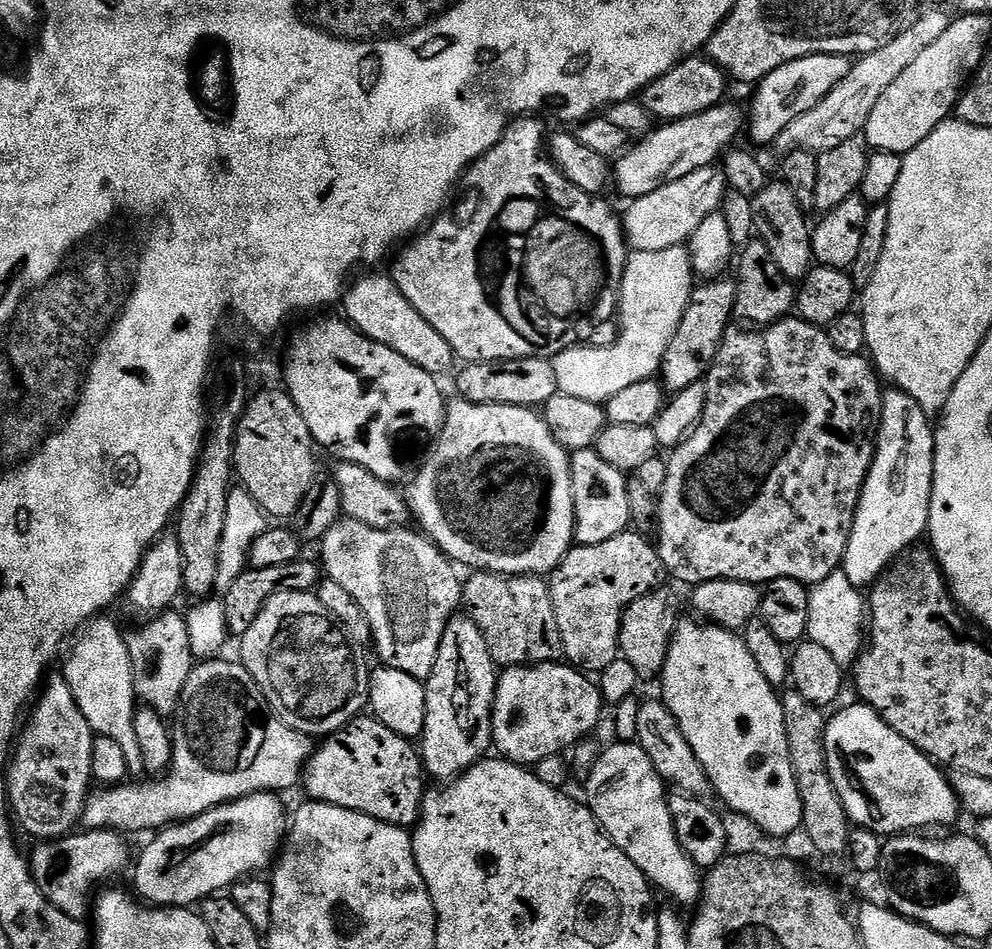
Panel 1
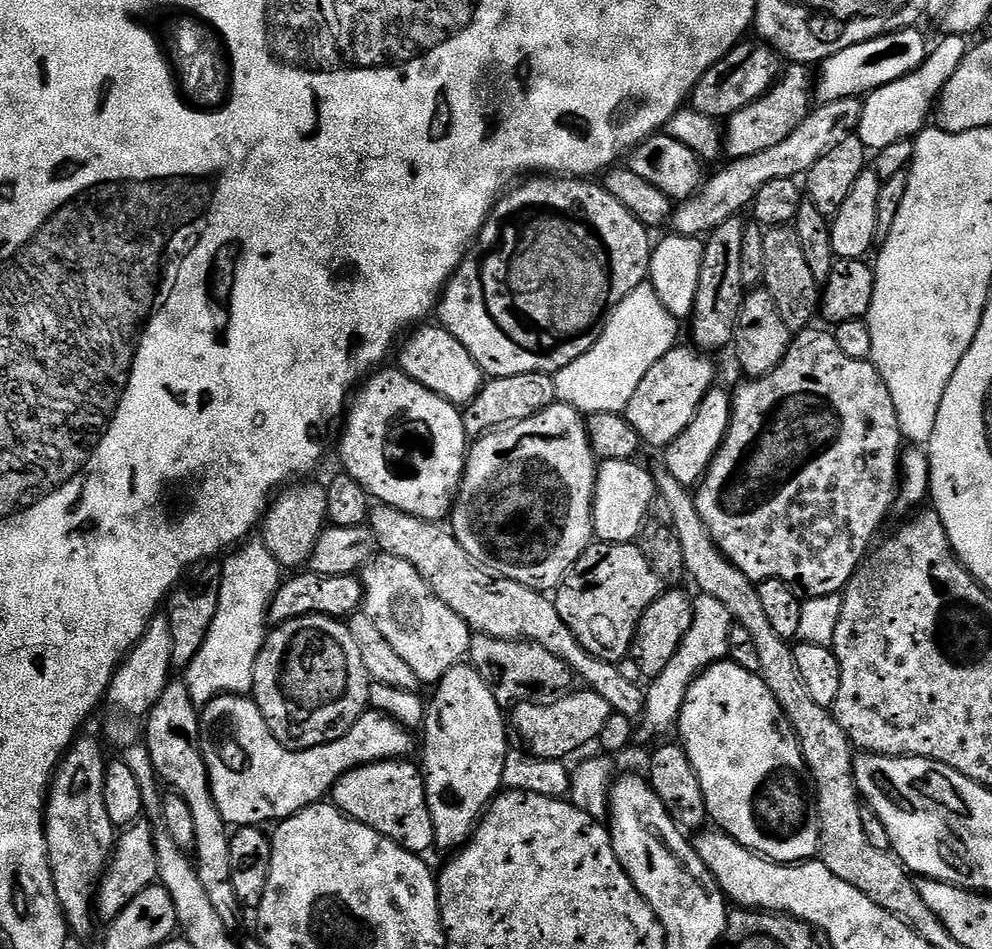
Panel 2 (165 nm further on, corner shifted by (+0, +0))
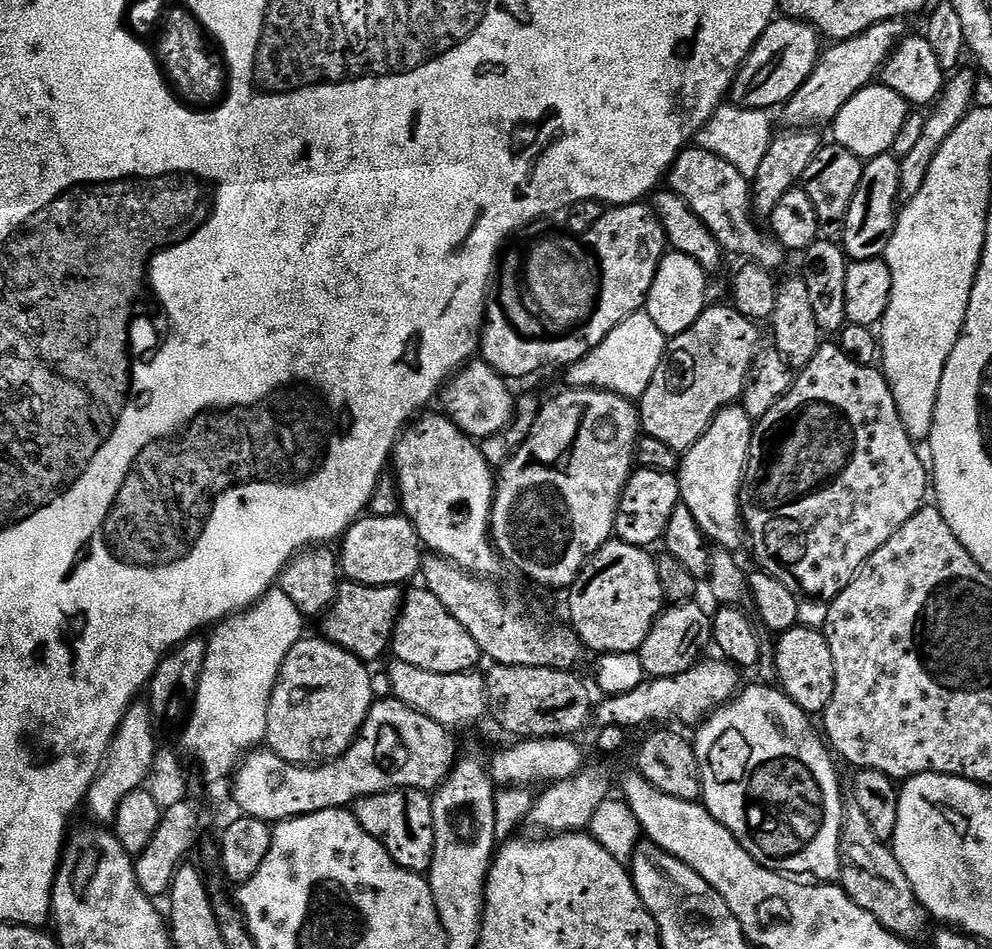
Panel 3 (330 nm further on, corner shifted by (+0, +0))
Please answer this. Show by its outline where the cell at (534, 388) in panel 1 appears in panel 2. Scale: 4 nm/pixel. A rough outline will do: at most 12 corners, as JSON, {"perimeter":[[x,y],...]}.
{"perimeter":[[551,372],[493,376],[463,405],[468,437],[557,403]]}

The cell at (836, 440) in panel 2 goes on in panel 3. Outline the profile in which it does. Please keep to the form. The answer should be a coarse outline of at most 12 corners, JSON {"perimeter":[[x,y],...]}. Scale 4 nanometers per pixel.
{"perimeter":[[821,343],[755,421],[761,569],[831,602],[930,496],[879,367]]}

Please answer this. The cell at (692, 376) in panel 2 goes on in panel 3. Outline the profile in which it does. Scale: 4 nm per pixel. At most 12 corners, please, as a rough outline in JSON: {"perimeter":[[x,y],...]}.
{"perimeter":[[713,303],[638,401],[681,454],[743,397],[757,321]]}

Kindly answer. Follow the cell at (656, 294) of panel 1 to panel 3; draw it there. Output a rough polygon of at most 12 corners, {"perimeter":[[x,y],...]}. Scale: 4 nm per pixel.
{"perimeter":[[646,311],[567,369],[572,388],[639,401],[668,340]]}

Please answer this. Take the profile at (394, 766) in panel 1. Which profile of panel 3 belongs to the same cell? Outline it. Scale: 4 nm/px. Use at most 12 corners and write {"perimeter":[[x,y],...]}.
{"perimeter":[[363,796],[356,821],[411,872],[434,858],[432,796]]}

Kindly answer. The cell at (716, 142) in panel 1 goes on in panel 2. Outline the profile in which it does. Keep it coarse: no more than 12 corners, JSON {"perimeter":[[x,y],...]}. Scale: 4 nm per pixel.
{"perimeter":[[789,63],[768,93],[727,117],[723,151],[762,154],[814,104],[809,65]]}

